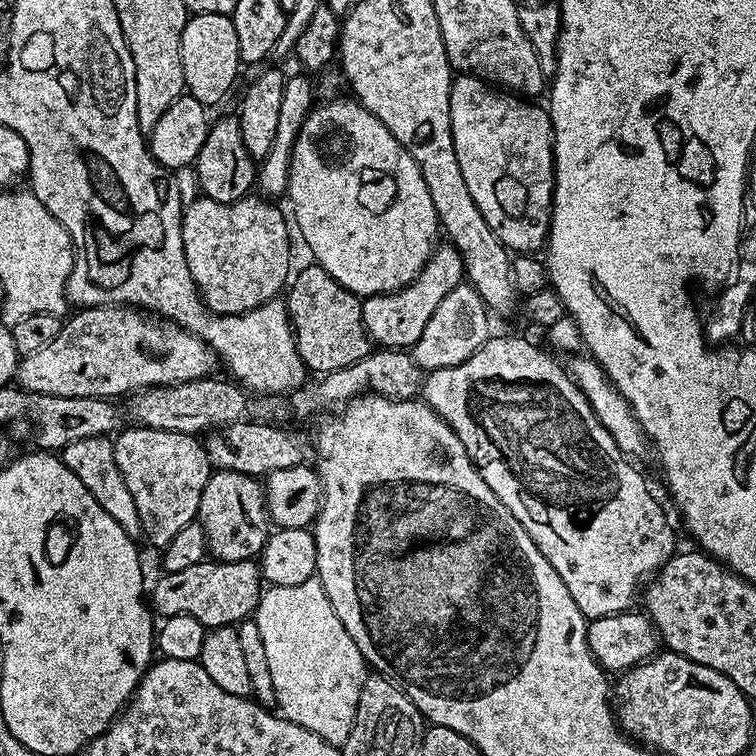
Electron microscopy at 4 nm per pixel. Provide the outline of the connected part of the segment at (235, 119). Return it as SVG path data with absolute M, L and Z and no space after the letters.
M239 115L220 116L208 125L206 142L202 142L202 150L198 150L196 163L196 180L200 183L200 192L209 196L214 202L238 202L253 191L258 180L257 161L246 150L246 142L242 142L242 126Z

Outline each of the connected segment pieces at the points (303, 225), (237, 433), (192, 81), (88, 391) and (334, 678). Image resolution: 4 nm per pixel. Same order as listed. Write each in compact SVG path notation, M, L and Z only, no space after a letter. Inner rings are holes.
M332 98L327 102L320 102L324 104L317 103L313 107L312 111L308 113L308 117L304 119L302 130L294 142L288 191L286 193L287 199L292 199L293 213L291 212L291 215L294 217L295 227L296 224L300 227L301 238L308 243L308 248L312 251L311 259L319 264L321 268L324 268L326 274L330 274L330 278L334 278L334 282L338 282L346 290L350 290L355 296L361 298L377 296L383 292L396 292L399 288L405 288L426 266L426 262L430 259L438 244L436 232L438 236L440 220L436 217L434 201L430 198L430 190L426 190L422 170L414 162L411 154L394 138L394 134L390 134L388 127L370 110L366 110L359 100L355 98L347 98L348 100L336 99Z
M240 421L227 425L226 430L211 433L204 445L208 460L213 469L232 473L245 473L257 478L267 477L274 470L289 469L305 463L313 455L314 448L311 439L298 431L286 430L278 424L264 424L260 421Z
M202 14L189 15L182 30L182 74L187 95L193 96L199 104L216 104L236 84L236 75L242 71L238 54L238 34L234 30L231 15Z
M103 304L74 312L61 323L58 338L42 346L42 350L20 357L15 383L25 392L62 398L124 398L142 388L211 376L212 367L217 367L218 357L205 340L143 311Z
M313 578L298 586L269 587L261 595L254 619L262 636L262 646L266 648L276 703L284 719L298 726L306 726L306 730L318 734L318 738L326 742L343 746L356 717L358 694L364 685L366 665L354 638L346 634L346 626L342 626L338 614L334 614L334 606L330 606L330 598L326 598L319 579Z

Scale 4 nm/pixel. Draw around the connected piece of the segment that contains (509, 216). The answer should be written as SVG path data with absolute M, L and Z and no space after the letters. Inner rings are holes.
M457 75L452 81L450 90L450 118L452 119L452 137L454 138L454 150L458 154L458 166L462 166L462 178L466 178L466 186L470 189L470 195L474 202L478 202L478 210L482 210L482 218L486 218L486 226L494 230L496 237L502 241L504 247L516 254L536 254L545 247L548 239L548 227L552 217L552 191L556 181L554 170L554 158L552 157L552 117L543 107L536 102L529 102L515 94L509 94L504 90L497 90L489 86L477 76Z

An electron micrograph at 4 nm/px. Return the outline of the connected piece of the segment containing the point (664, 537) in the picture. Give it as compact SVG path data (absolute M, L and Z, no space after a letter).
M493 335L478 351L470 354L466 362L458 366L431 369L422 380L422 400L452 427L454 434L458 434L462 446L466 446L466 454L472 460L472 465L480 472L480 477L484 479L486 486L490 486L490 490L494 490L502 506L506 506L506 510L510 510L510 514L518 518L518 522L530 534L540 553L548 559L550 566L554 566L558 578L566 582L566 590L570 590L570 598L574 598L578 610L582 610L582 614L588 620L597 620L606 614L629 611L635 605L632 604L635 600L637 603L638 589L642 581L655 576L656 571L677 551L678 545L676 545L676 536L672 533L672 524L668 521L663 506L656 501L655 494L648 489L643 474L632 465L635 463L620 451L614 438L606 430L606 426L598 422L590 402L566 371L565 365L563 368L555 360L557 357L551 351L548 352L543 352L538 345L531 344L520 336Z

